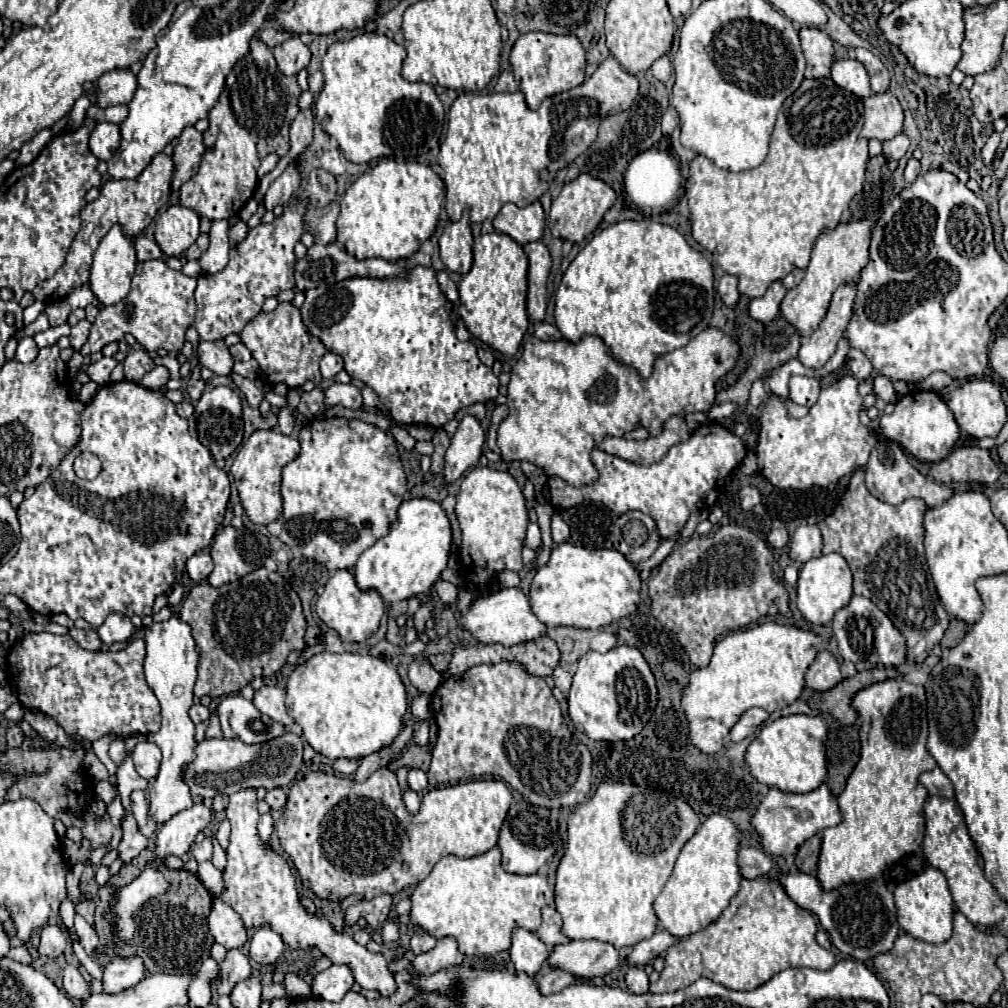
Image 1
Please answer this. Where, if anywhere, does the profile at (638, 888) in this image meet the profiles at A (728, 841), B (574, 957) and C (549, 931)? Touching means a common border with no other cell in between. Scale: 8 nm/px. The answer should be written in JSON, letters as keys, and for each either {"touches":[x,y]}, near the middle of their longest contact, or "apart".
{"A":{"touches":[671,874]},"B":{"touches":[598,940]},"C":{"touches":[562,923]}}

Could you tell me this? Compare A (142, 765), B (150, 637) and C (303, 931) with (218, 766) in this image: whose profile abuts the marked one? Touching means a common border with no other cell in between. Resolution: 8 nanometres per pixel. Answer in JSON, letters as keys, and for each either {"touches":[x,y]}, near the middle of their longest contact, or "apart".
{"A":"apart","B":{"touches":[181,773]},"C":{"touches":[242,788]}}

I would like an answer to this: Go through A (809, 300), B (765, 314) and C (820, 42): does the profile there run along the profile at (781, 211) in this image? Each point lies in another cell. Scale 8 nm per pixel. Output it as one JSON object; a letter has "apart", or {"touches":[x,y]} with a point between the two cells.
{"A":{"touches":[817,238]},"B":{"touches":[766,289]},"C":{"touches":[817,77]}}

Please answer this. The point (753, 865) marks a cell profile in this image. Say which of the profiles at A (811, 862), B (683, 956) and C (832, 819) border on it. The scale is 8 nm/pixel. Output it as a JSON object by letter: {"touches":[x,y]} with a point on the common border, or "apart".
{"A":"apart","B":{"touches":[754,879]},"C":{"touches":[766,851]}}

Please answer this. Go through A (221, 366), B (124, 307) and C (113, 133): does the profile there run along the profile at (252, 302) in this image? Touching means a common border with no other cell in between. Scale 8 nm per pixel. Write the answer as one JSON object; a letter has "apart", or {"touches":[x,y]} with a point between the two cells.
{"A":{"touches":[211,340]},"B":{"touches":[194,302]},"C":"apart"}

